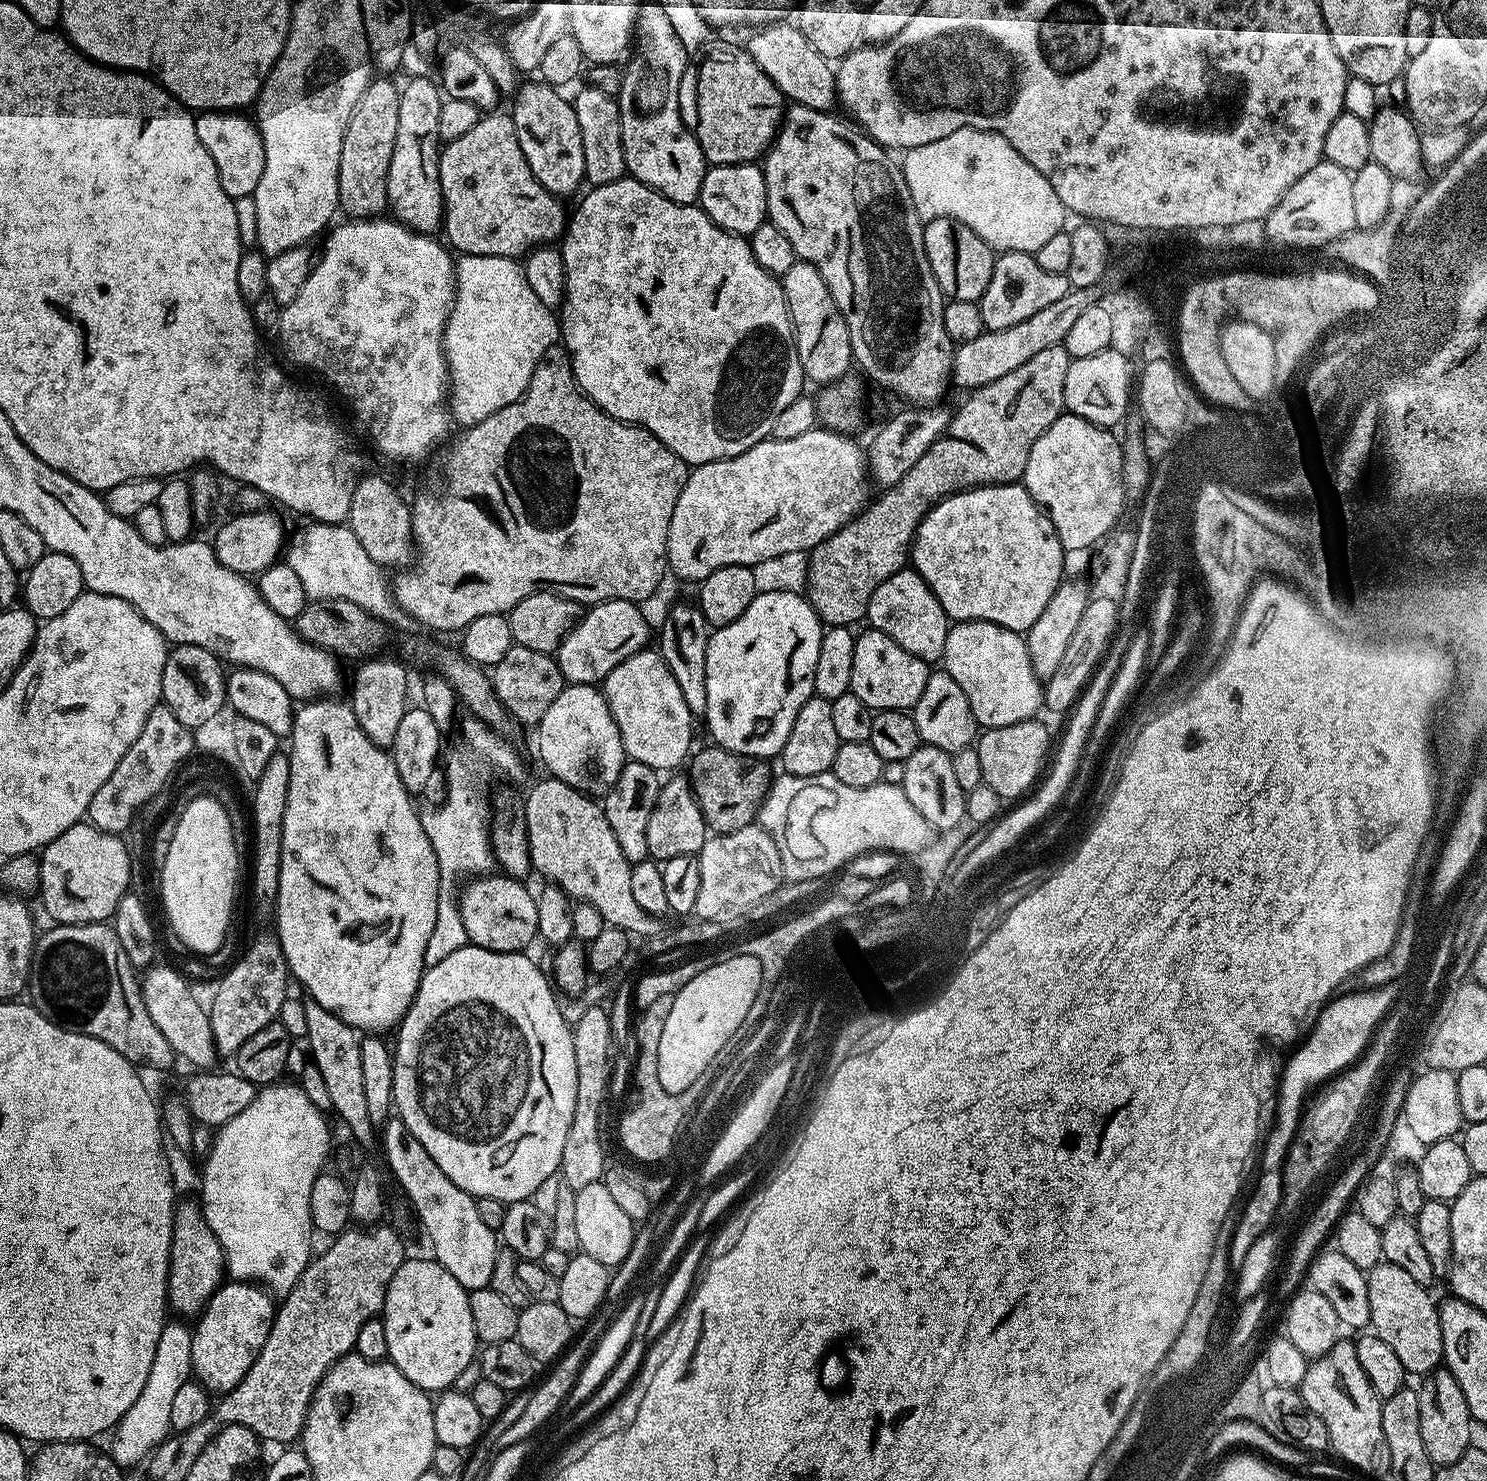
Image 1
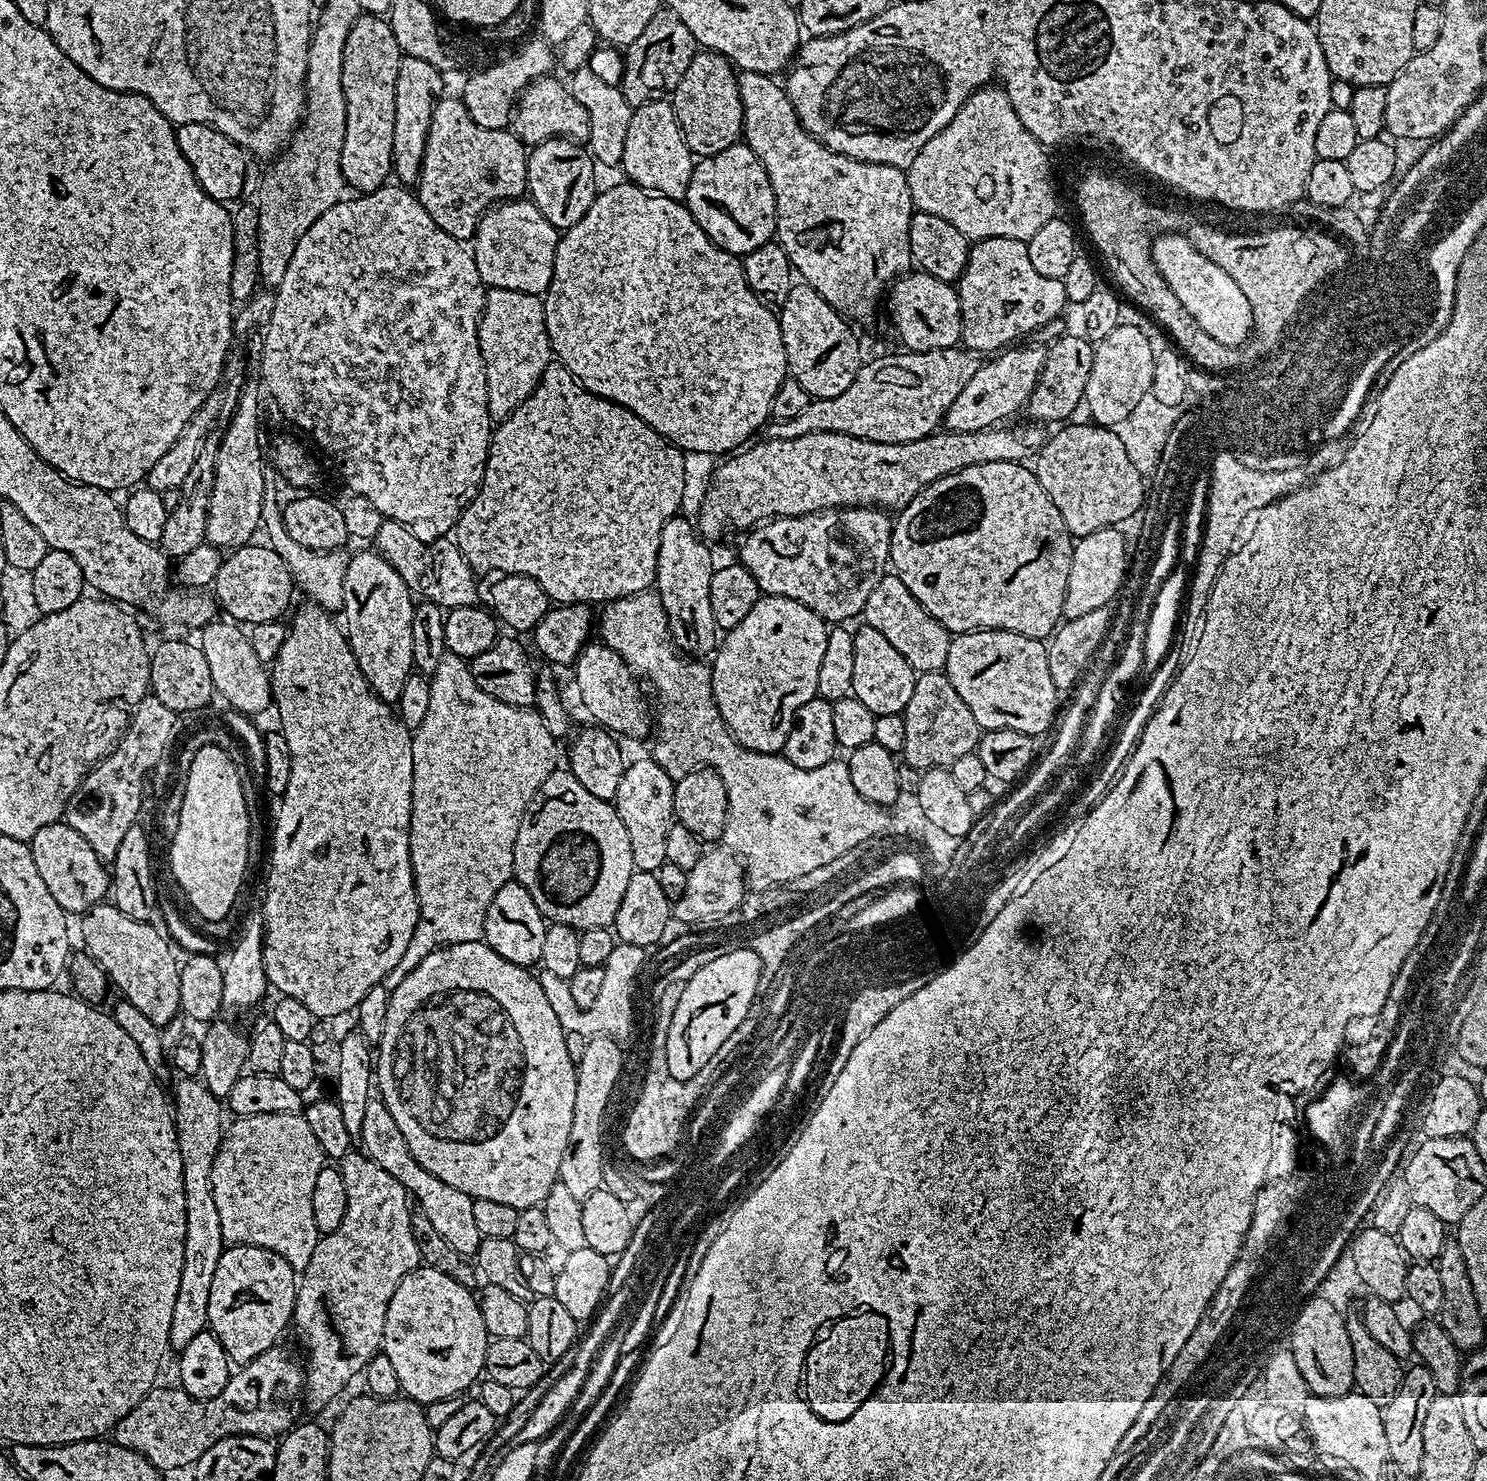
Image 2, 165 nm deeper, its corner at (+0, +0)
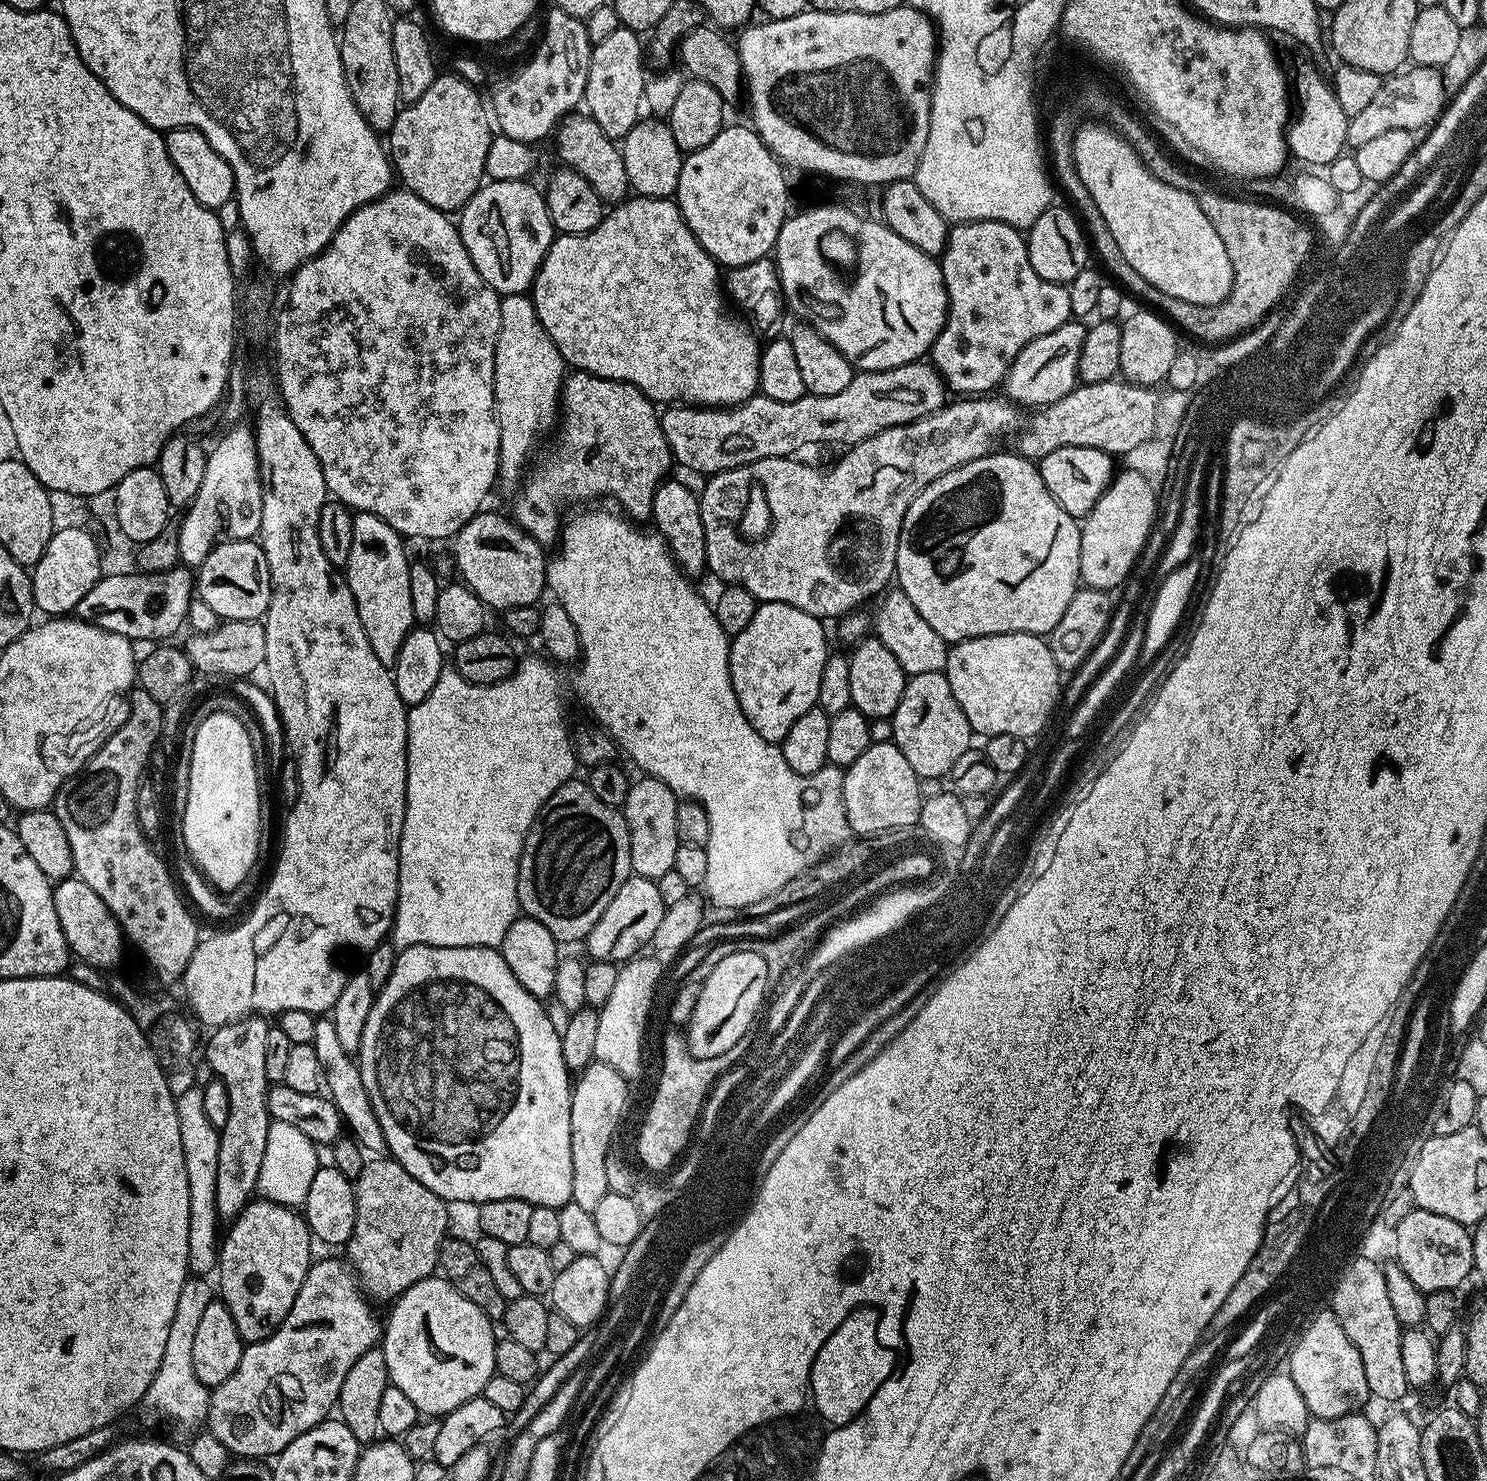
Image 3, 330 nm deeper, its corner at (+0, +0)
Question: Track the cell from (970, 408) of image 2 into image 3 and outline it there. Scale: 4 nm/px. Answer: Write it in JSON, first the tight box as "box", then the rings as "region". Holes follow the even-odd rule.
{"box":[1003,322,1086,406],"region":[[[1069,322],[1063,324],[1058,326],[1058,330],[1050,330],[1050,334],[1042,334],[1042,338],[1034,338],[1034,342],[1022,346],[1022,350],[1016,355],[1010,370],[1004,376],[1003,395],[1017,406],[1025,406],[1024,404],[1043,406],[1058,402],[1058,398],[1066,398],[1066,394],[1074,391],[1078,387],[1078,381],[1080,380],[1078,358],[1082,354],[1082,342],[1086,331],[1085,325],[1082,326],[1080,324],[1083,323]]]}

